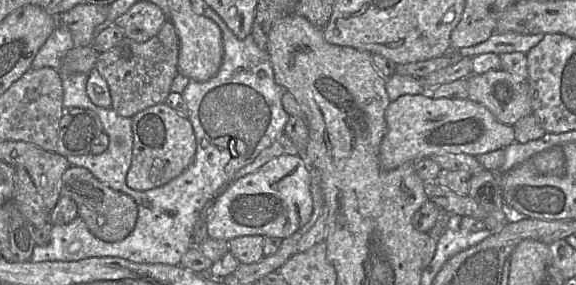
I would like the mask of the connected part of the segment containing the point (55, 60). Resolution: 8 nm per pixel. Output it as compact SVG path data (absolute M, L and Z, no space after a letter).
M57 25L37 52L31 63L31 69L43 67L59 69L64 56L73 47L71 31L64 25Z

